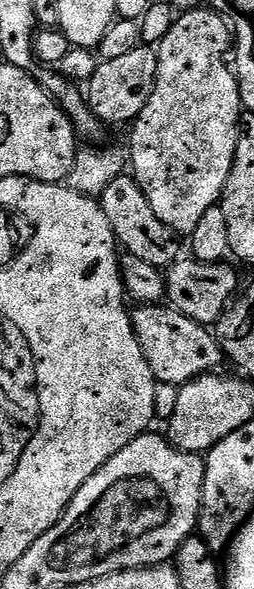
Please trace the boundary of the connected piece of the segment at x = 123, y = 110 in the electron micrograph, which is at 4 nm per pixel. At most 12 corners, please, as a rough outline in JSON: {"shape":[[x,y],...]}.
{"shape":[[158,55],[102,64],[86,91],[104,125],[131,124],[151,98]]}

